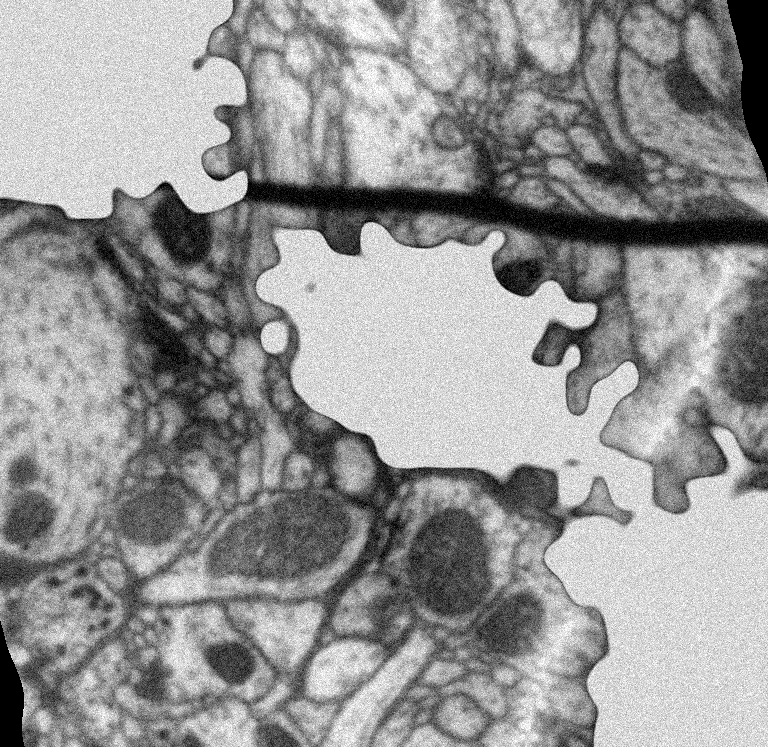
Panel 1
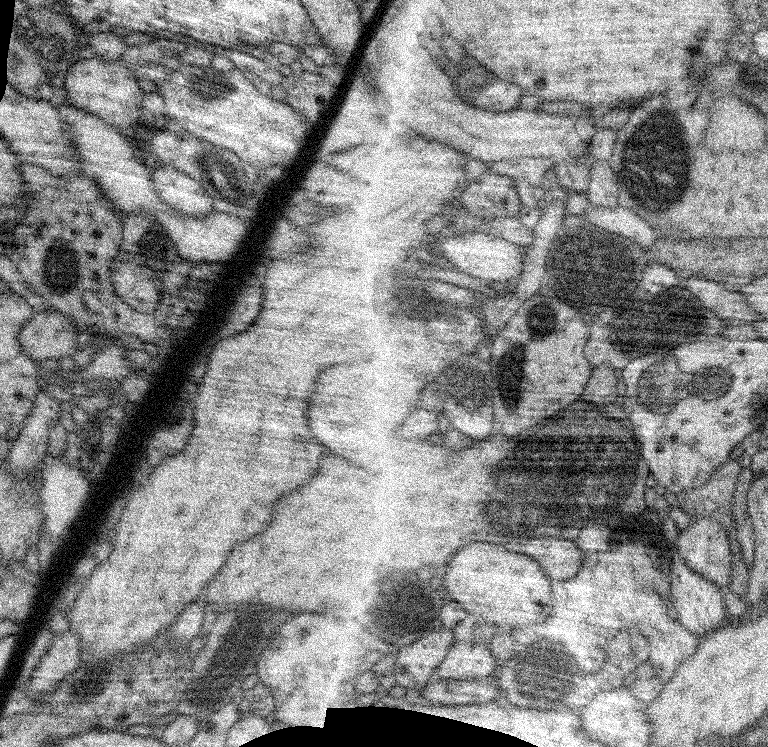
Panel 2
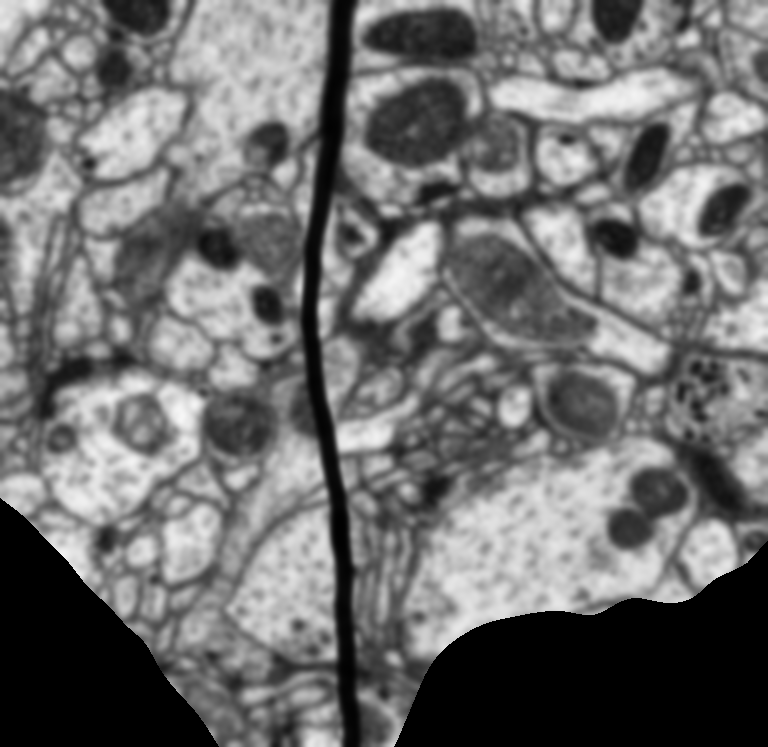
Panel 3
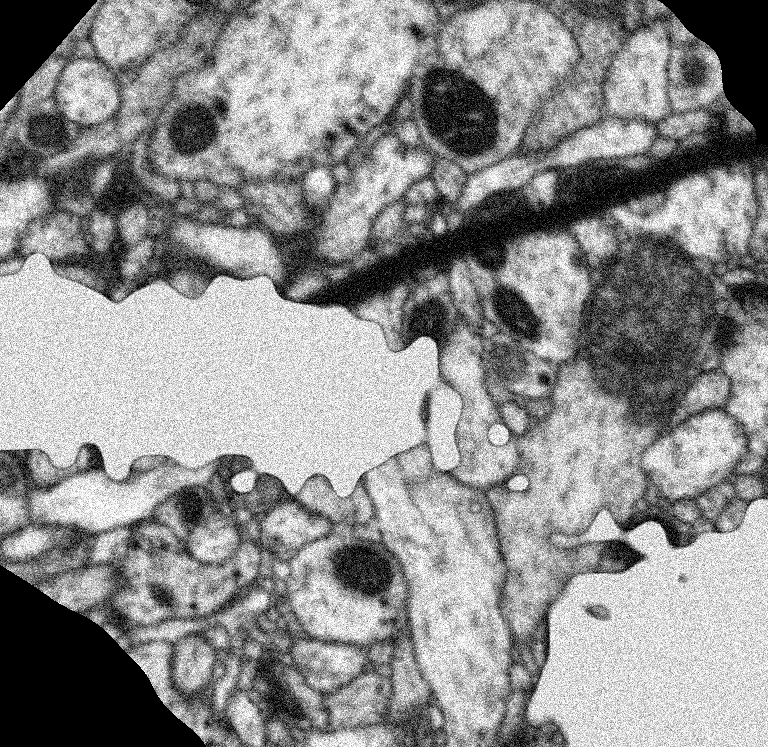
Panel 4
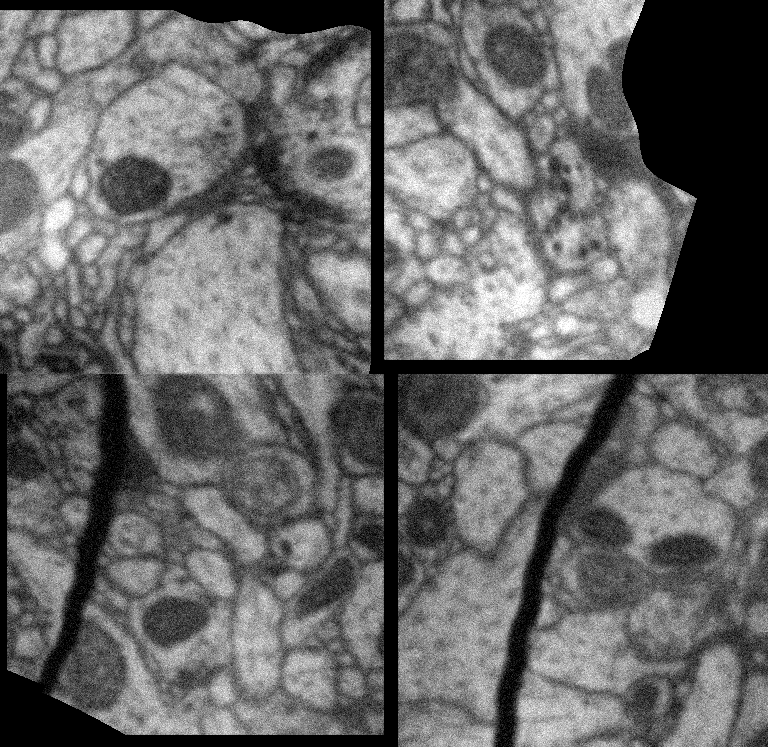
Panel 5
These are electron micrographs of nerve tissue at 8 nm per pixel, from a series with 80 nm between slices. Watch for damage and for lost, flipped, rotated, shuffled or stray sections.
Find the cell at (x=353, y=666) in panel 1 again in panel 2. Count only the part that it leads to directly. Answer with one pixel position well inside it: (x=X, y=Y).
(x=181, y=191)

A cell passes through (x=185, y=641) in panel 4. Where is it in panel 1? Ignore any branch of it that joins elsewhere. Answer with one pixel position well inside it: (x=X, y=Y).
(x=462, y=716)

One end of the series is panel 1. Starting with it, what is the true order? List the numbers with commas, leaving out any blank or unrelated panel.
1, 3, 5, 2, 4

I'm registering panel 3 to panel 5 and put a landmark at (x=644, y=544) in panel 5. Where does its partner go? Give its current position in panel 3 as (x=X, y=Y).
(x=253, y=282)

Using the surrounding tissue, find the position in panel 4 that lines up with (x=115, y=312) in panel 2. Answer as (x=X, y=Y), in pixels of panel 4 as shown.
(x=213, y=580)

